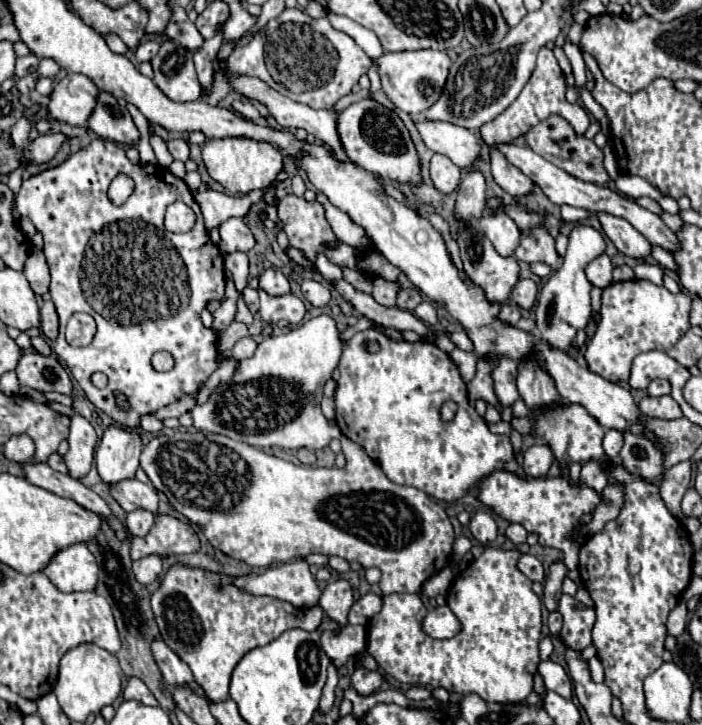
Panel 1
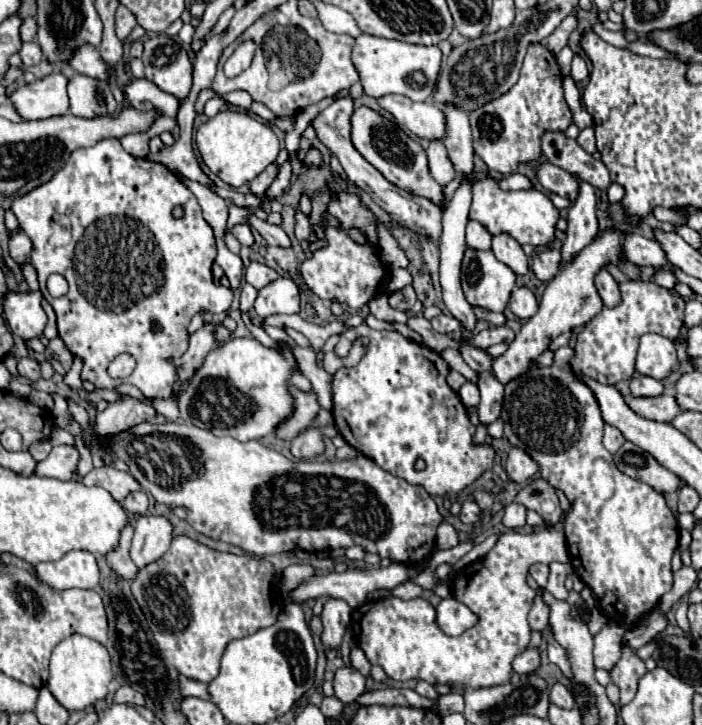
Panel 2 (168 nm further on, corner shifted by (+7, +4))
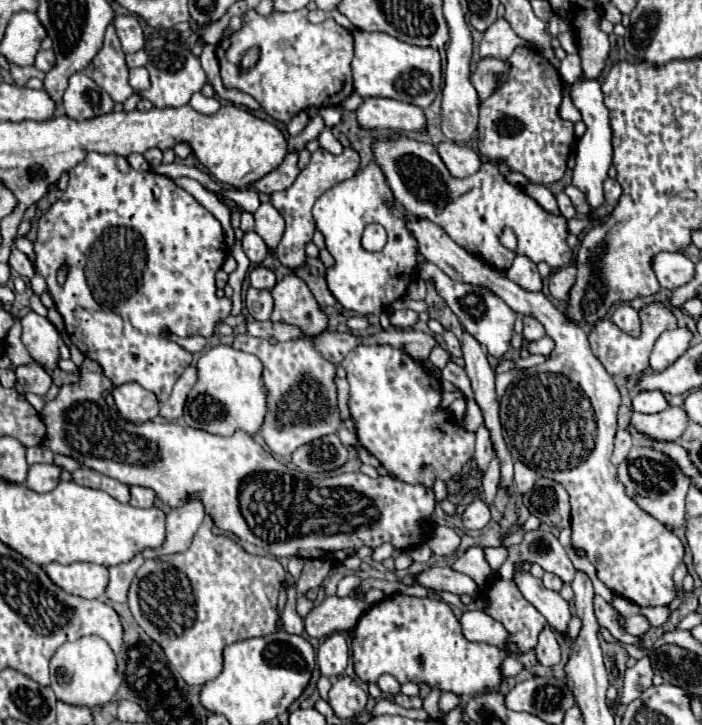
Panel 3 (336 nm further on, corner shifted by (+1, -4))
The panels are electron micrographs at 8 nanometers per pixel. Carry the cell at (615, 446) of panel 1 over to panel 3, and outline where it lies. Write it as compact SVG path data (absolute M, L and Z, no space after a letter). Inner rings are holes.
M618 429L618 433L616 433L616 443L614 443L614 445L616 445L616 447L614 447L612 463L614 463L614 465L620 465L622 459L626 459L628 451L632 449L632 437L630 437L630 433L628 433L626 429Z

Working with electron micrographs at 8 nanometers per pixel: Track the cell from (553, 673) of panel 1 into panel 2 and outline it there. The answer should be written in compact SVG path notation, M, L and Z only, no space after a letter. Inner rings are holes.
M560 683L552 685L552 689L550 689L550 701L552 701L554 705L562 707L562 709L574 709L574 707L576 707L572 693L570 693L564 685L560 685Z

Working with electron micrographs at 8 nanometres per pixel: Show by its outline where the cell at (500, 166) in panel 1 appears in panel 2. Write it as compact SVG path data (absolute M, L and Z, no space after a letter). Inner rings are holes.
M534 43L528 47L518 83L500 99L476 107L470 113L474 153L492 169L502 175L514 173L519 163L530 163L542 154L540 139L544 131L562 131L572 125L572 113L564 101L562 75L554 53L544 45Z

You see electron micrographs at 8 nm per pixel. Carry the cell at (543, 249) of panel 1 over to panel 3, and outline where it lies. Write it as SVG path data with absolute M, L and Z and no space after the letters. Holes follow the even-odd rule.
M574 265L554 271L550 275L550 281L548 281L548 289L550 289L552 297L554 299L568 299L568 291L574 285L574 279L576 279L576 267Z

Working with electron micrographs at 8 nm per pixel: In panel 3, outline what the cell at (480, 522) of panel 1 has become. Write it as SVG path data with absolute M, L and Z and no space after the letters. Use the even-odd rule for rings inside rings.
M474 499L462 513L466 529L482 529L490 521L490 509L482 499Z

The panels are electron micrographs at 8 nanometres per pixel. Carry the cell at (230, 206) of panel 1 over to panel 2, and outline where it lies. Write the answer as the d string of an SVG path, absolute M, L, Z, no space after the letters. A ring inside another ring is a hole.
M270 163L252 183L250 183L250 189L252 189L252 193L264 193L270 185L272 185L272 181L276 179L276 175L278 175L278 165L276 163Z

